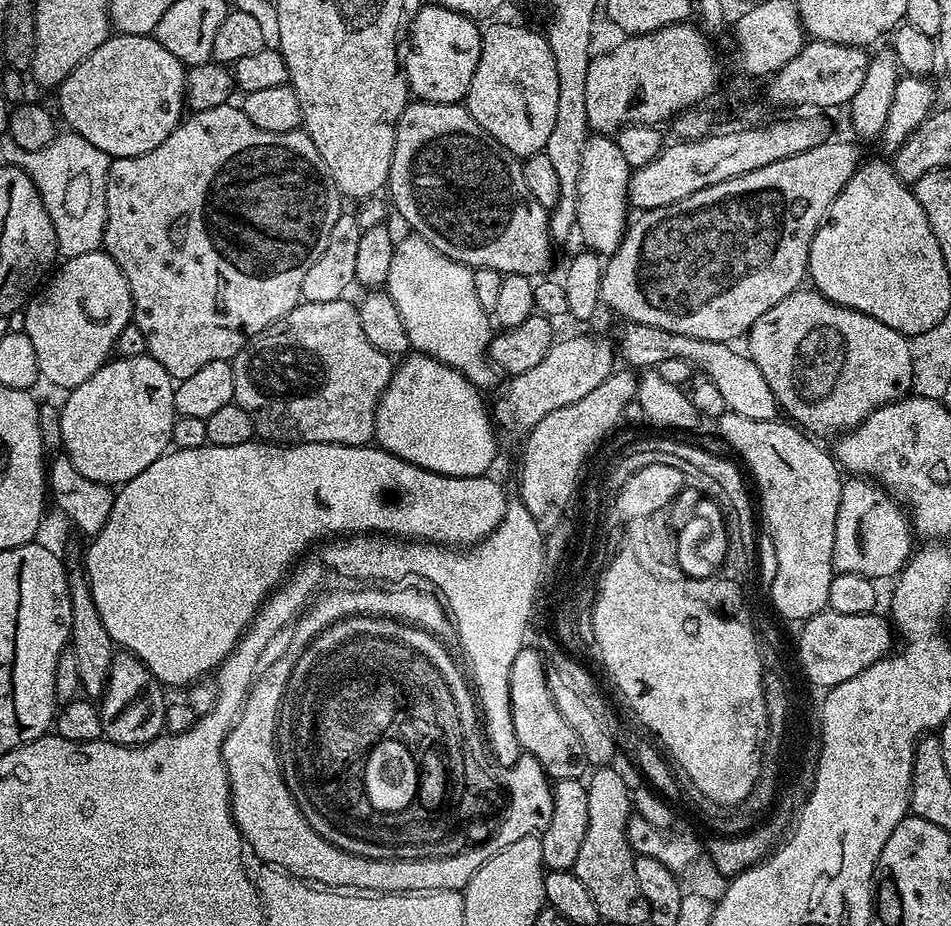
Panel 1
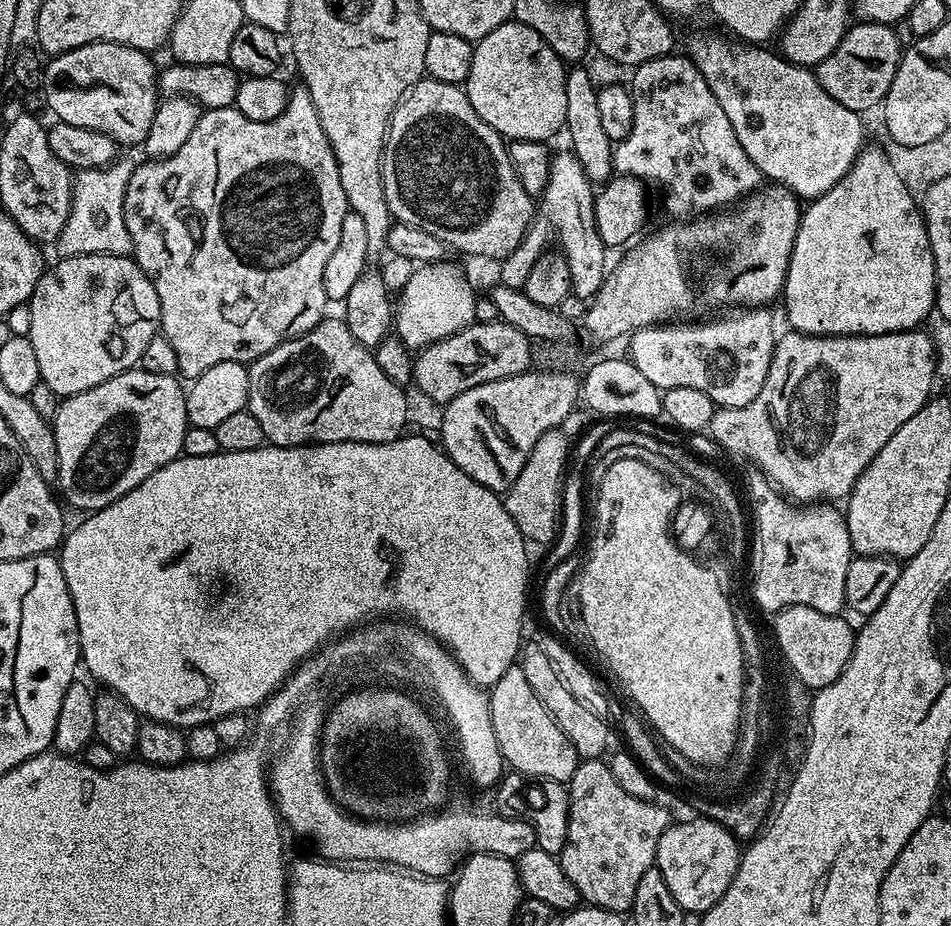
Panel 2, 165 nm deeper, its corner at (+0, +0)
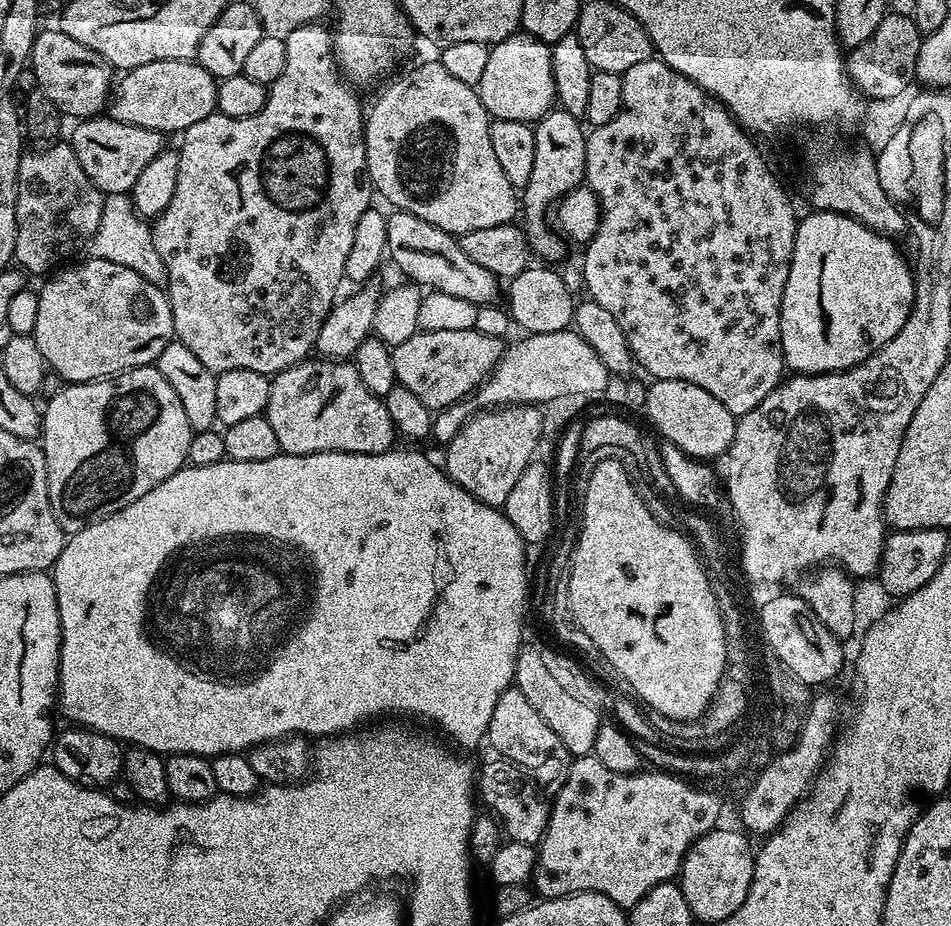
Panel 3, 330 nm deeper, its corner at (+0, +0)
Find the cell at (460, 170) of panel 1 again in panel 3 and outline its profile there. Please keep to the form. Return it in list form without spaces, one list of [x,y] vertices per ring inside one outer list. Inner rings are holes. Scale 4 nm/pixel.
[[[432,58],[425,64],[420,64],[417,68],[409,70],[405,76],[400,76],[366,112],[364,121],[364,145],[366,146],[366,162],[368,163],[368,178],[377,193],[380,192],[392,203],[393,209],[409,212],[442,230],[453,234],[469,232],[470,230],[486,230],[486,226],[502,226],[513,223],[518,216],[518,192],[510,186],[510,181],[502,171],[502,166],[498,162],[498,157],[494,154],[494,149],[490,143],[490,117],[480,101],[479,91],[473,85],[466,82],[458,82],[454,74],[446,71],[446,66],[440,64],[439,59]]]

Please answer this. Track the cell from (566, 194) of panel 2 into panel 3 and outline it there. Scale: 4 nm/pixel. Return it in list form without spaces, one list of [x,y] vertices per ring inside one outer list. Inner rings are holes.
[[[556,106],[534,124],[534,171],[530,173],[530,182],[522,189],[522,227],[528,236],[529,249],[535,255],[537,252],[544,262],[556,262],[552,260],[564,256],[565,241],[550,227],[550,209],[560,197],[585,183],[586,128],[580,123],[577,117]]]

